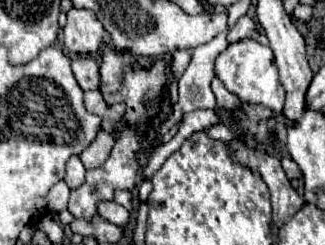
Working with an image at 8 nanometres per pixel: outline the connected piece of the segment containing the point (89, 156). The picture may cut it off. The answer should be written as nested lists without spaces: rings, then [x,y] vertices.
[[[102,124],[100,132],[96,134],[96,140],[80,154],[84,166],[86,166],[86,168],[96,168],[96,166],[100,166],[100,164],[108,158],[112,144],[114,144],[114,140],[112,140],[110,128],[106,128],[106,126]]]

